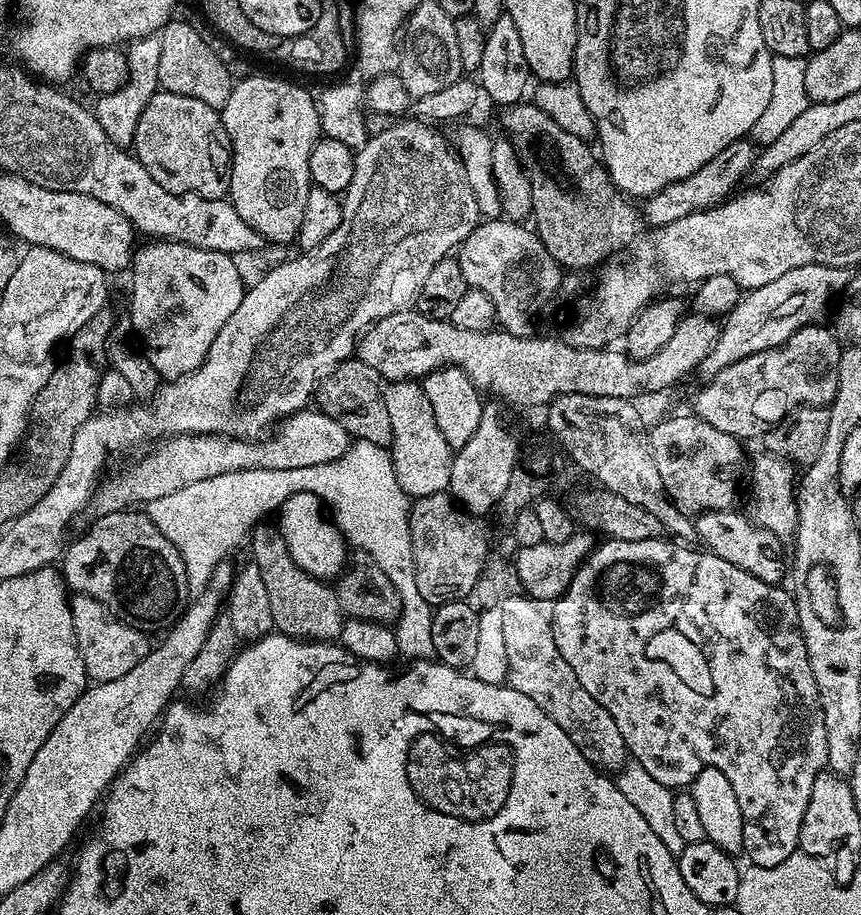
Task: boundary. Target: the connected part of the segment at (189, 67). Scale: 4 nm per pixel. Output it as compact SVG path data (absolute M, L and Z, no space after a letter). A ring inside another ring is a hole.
M187 19L169 20L158 35L162 46L162 54L158 58L160 88L165 92L196 98L217 110L224 109L234 83L229 65L222 63L221 59L206 46L202 36L194 30L194 26Z

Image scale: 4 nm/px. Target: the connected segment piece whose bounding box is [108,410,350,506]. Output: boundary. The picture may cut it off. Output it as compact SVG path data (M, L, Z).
M301 410L287 416L271 435L259 442L219 434L167 437L153 447L156 449L141 464L114 477L108 488L118 499L129 500L132 503L129 505L136 506L139 500L147 502L162 498L162 494L174 494L174 490L202 482L202 478L218 478L218 474L230 474L236 470L294 470L297 466L322 466L342 458L349 443L348 431L338 426L334 418L319 410Z

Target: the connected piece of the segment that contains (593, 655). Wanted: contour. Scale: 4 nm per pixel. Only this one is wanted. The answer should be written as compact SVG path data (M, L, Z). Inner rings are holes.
M668 538L643 540L642 542L622 542L621 540L605 539L603 543L604 545L601 548L600 545L593 547L588 559L576 569L570 586L555 600L554 607L551 609L554 642L558 646L558 654L562 654L562 658L566 658L566 666L570 666L570 670L574 670L574 678L578 678L578 682L582 682L582 690L586 690L586 694L590 694L590 698L594 698L594 702L598 702L598 706L602 706L608 711L610 718L614 718L614 723L618 725L618 731L622 733L622 738L628 747L629 757L635 763L640 764L642 770L647 770L654 779L665 784L667 788L675 789L677 787L676 768L680 768L684 764L684 748L696 748L697 754L700 755L701 761L699 763L709 768L722 770L722 774L726 774L726 778L730 778L730 786L734 786L734 794L738 794L738 807L742 810L743 855L745 857L749 856L752 859L749 861L757 868L769 868L770 866L778 866L778 862L786 862L786 858L790 858L790 854L794 854L800 847L800 831L802 830L802 818L806 814L806 802L810 802L810 790L814 790L814 778L818 778L818 774L825 771L828 762L828 755L826 754L826 722L820 705L818 682L814 682L814 670L810 670L810 658L806 654L806 642L802 638L802 630L798 622L793 593L791 591L783 592L783 587L775 584L762 582L758 578L754 578L754 574L746 574L746 570L734 566L734 562L726 562L726 558L718 558L713 552L707 550L695 552L694 549L688 548L692 546L673 542Z

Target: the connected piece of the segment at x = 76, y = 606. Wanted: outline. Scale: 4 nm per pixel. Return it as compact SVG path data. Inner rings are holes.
M77 593L71 597L69 604L71 617L74 618L75 640L78 642L79 654L91 681L100 683L120 678L123 674L129 673L142 658L148 656L149 649L142 648L143 637L139 629L118 620L108 607L96 599Z

